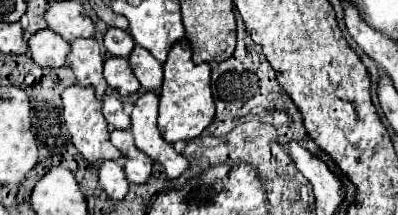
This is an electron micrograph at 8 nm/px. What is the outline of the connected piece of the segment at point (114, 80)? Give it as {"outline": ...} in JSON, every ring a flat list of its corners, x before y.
{"outline":[[107,58,105,60,105,80,121,96,129,96,139,90,139,80,133,76,127,58]]}

